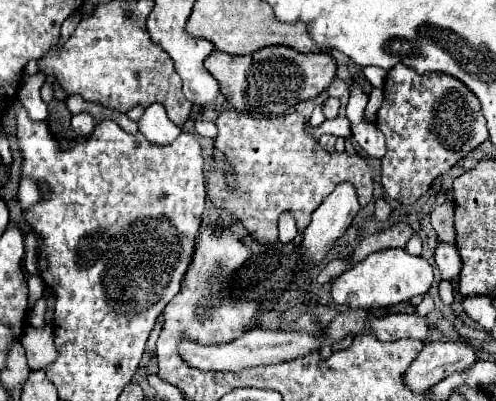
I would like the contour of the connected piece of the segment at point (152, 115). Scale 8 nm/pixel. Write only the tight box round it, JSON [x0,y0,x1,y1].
[138,103,182,145]

